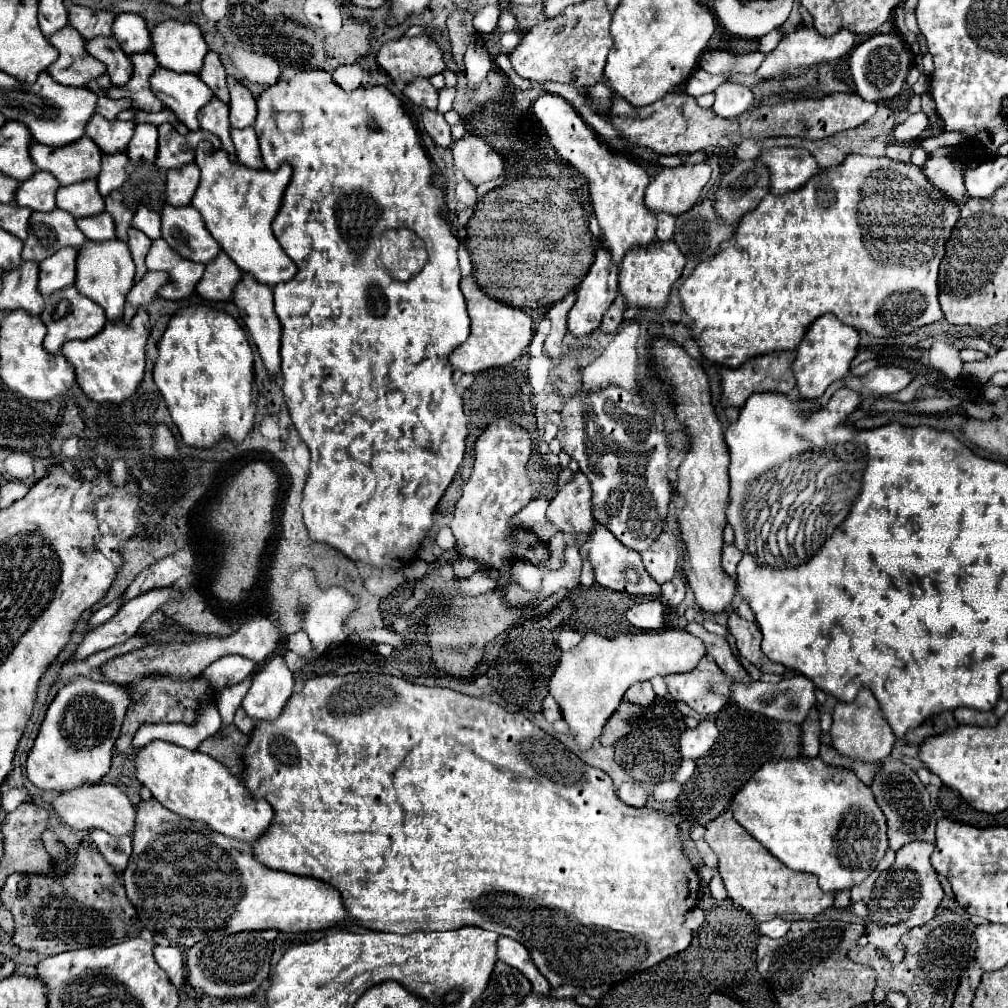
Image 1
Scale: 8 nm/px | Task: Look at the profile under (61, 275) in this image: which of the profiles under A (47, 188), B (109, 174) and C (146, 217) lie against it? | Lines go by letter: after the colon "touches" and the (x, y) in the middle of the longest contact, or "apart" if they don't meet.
A: apart
B: apart
C: apart

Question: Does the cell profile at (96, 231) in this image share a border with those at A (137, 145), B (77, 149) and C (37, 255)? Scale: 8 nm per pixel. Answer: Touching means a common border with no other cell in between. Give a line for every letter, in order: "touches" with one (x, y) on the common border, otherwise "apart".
A: apart
B: apart
C: touches (80, 230)

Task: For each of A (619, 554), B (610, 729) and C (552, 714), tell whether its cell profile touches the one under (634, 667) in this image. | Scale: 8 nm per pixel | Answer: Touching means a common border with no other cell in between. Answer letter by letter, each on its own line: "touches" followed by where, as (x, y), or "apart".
A: apart
B: touches (609, 718)
C: touches (557, 704)

